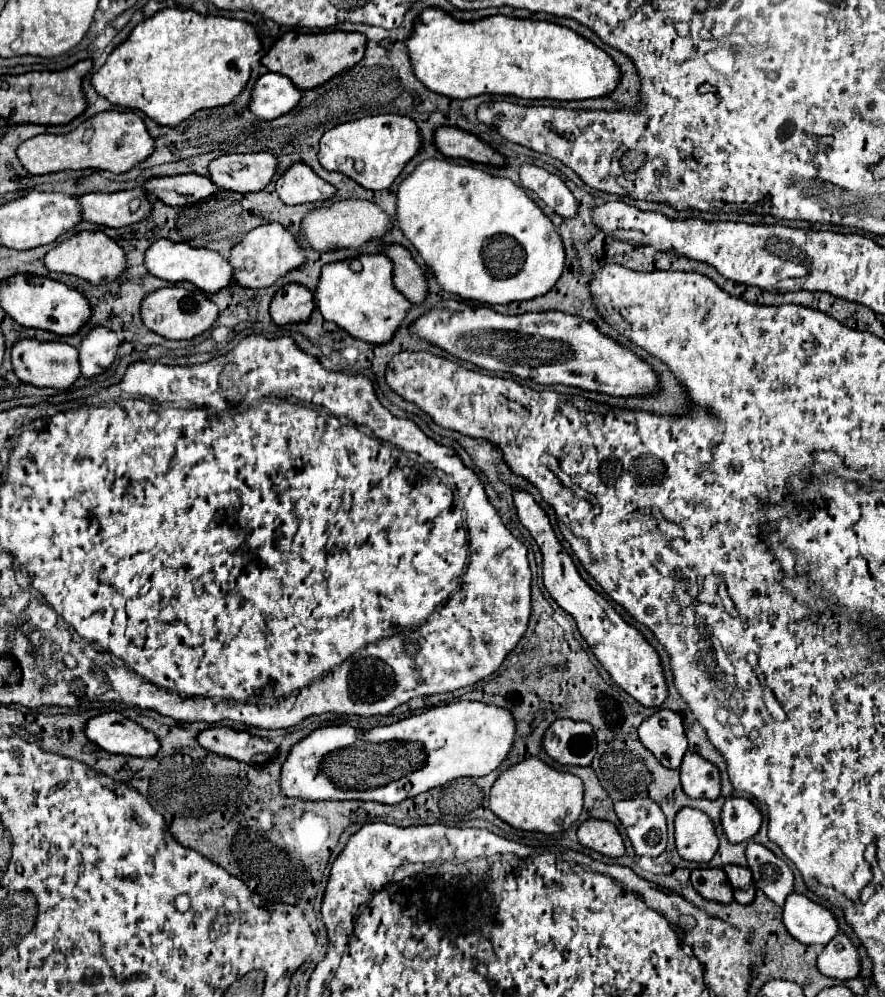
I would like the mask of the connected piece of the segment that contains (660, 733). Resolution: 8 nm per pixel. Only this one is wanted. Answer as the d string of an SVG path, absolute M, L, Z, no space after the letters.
M659 710L639 726L639 740L667 768L679 768L687 752L683 720L677 712Z

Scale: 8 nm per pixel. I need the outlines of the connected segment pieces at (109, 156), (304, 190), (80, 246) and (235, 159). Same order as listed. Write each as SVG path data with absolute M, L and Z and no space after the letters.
M101 112L67 134L41 134L25 140L17 156L29 174L51 174L61 170L109 170L115 174L129 172L155 152L155 138L149 134L145 122L133 112Z
M297 162L277 180L277 194L285 204L303 204L329 200L337 194L337 188L321 180L307 164Z
M79 232L73 238L61 242L45 256L45 266L51 272L65 272L83 280L89 280L91 284L107 284L113 282L113 278L119 278L127 268L127 256L123 248L109 238L103 232Z
M269 152L227 154L209 164L209 178L225 190L259 192L273 182L277 164L277 156Z

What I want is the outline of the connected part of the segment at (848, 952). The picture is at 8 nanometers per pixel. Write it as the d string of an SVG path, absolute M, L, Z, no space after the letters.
M837 934L819 954L817 966L821 974L831 978L839 978L839 980L857 978L857 974L861 972L857 946L851 942L849 936Z

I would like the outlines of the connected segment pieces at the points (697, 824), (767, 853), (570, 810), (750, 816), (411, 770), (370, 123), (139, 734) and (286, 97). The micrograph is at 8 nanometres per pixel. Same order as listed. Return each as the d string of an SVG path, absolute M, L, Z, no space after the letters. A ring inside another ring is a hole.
M695 808L679 810L675 818L675 842L677 852L693 862L709 862L719 846L713 820Z
M749 842L747 846L747 866L753 872L753 882L759 890L763 890L769 898L773 898L775 904L785 902L785 898L793 892L795 876L789 864L775 856L769 848L763 844Z
M525 758L507 768L491 788L491 810L513 828L555 834L567 830L581 814L583 782L579 776L559 772L539 758Z
M731 796L731 798L727 798L727 802L723 806L721 822L723 822L723 830L729 838L729 842L739 844L739 842L751 840L759 832L763 816L751 800Z
M463 700L413 714L391 726L373 728L369 732L355 730L347 724L319 728L291 748L289 758L281 768L281 788L289 798L305 800L373 800L381 804L399 804L431 788L443 786L463 776L487 776L497 770L513 748L515 718L509 710L483 702Z
M401 114L365 116L361 120L345 122L327 130L319 144L319 162L327 170L341 172L353 178L363 188L385 190L403 172L405 164L419 152L421 144L423 144L423 138L413 118L401 116ZM359 160L365 164L365 170L361 174L355 170L355 164Z
M105 712L87 722L85 734L111 754L129 754L149 758L157 754L157 736L141 724L121 716L119 712Z
M267 72L255 84L249 110L263 120L275 120L295 110L301 102L301 96L303 92L293 86L289 78L285 78L283 74Z

